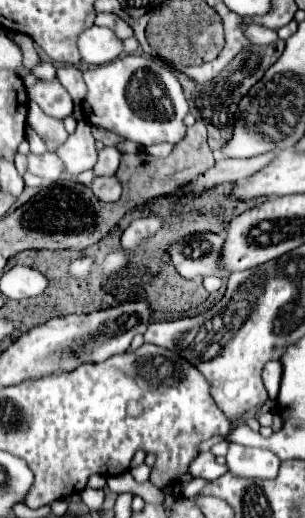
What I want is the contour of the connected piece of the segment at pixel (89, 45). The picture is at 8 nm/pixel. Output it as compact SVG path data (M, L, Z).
M92 26L78 36L78 48L82 62L86 64L108 64L122 54L122 42L108 28Z

